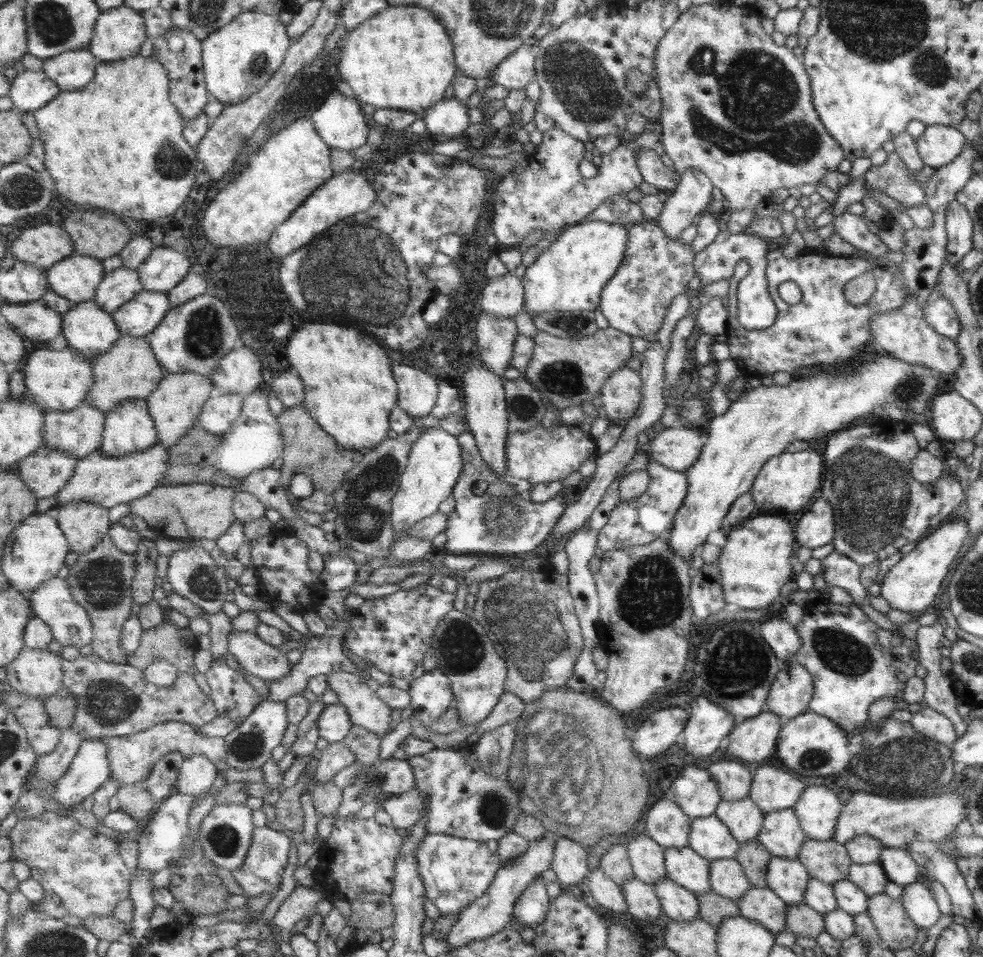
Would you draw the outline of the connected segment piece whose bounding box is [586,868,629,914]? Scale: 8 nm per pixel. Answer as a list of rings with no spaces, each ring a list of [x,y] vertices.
[[[602,869],[591,871],[586,883],[598,906],[607,906],[609,910],[629,914],[629,905],[623,895],[622,886],[613,882]]]

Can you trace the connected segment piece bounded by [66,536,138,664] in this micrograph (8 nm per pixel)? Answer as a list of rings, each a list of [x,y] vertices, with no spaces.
[[[108,536],[94,546],[91,552],[79,557],[66,578],[73,596],[87,610],[94,626],[94,639],[91,644],[93,652],[107,662],[125,664],[129,654],[122,647],[121,633],[125,621],[131,617],[134,596],[132,584],[136,577],[138,562],[136,555],[130,555],[117,548]]]

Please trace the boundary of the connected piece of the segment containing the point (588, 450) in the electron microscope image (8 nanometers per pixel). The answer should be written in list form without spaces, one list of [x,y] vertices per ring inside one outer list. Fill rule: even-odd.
[[[539,424],[529,432],[511,432],[507,438],[507,470],[513,480],[523,479],[531,485],[535,483],[551,483],[569,478],[579,470],[582,462],[594,454],[597,459],[597,444],[594,434],[585,434],[577,426],[562,424],[552,430],[547,430]]]

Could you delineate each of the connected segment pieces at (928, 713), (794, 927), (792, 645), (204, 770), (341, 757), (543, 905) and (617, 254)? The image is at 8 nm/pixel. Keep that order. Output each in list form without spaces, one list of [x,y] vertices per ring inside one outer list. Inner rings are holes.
[[[921,707],[911,715],[909,722],[919,734],[949,748],[953,746],[958,737],[951,721],[929,707]]]
[[[804,903],[787,906],[785,925],[797,938],[815,939],[819,933],[824,932],[823,916]]]
[[[781,615],[769,616],[759,626],[759,634],[779,661],[793,659],[793,654],[799,650],[800,640],[795,627]]]
[[[204,754],[186,757],[178,776],[177,792],[203,795],[217,780],[220,774],[217,765]]]
[[[343,741],[328,743],[320,752],[315,775],[320,783],[331,782],[338,772],[356,762],[356,758],[355,753]]]
[[[536,879],[516,901],[514,916],[522,927],[534,930],[544,925],[551,904],[545,883]]]
[[[607,221],[577,223],[562,233],[526,268],[523,284],[531,320],[552,310],[597,310],[602,292],[626,258],[630,234],[622,224]]]

